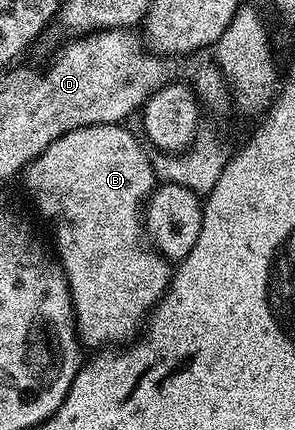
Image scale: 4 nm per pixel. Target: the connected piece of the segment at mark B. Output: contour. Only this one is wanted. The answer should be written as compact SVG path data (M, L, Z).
M123 123L118 125L86 125L80 129L69 131L64 137L56 139L45 152L33 158L22 174L22 177L24 176L23 185L27 188L27 193L31 196L36 211L51 224L51 233L55 236L56 250L54 249L54 252L57 254L59 266L63 268L63 274L67 277L67 286L71 292L71 310L75 312L77 336L86 348L88 345L88 350L91 351L98 351L104 347L119 347L130 342L142 330L151 310L167 292L173 272L172 262L168 261L158 249L154 248L152 242L145 236L145 206L148 197L156 188L157 178L144 142L138 136L135 138L126 129L127 127Z

